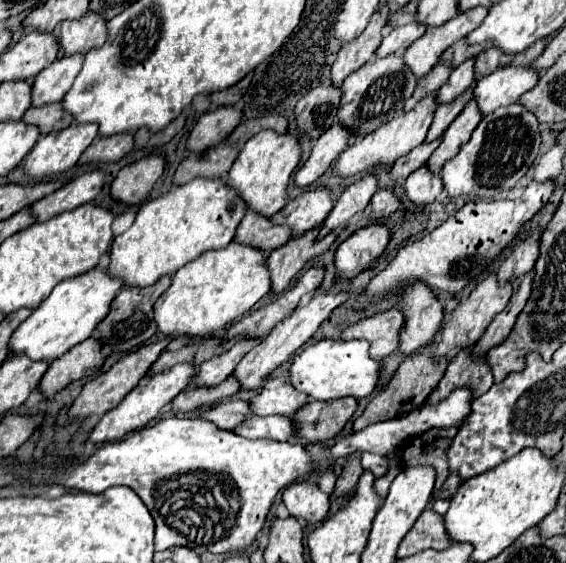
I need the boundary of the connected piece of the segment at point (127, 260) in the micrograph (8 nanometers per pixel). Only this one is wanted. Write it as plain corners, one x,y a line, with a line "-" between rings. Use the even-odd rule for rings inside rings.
197,178
183,186
175,186
165,196
159,196
155,200
141,204
133,226
129,230
125,230
123,234
115,236
111,250
109,250
111,262
107,266
107,272
109,272
109,276
123,280
125,286
147,288
147,286
155,284
161,276
175,274
185,264
193,262
193,258
199,258
201,254
205,254
209,250
225,248
233,240
235,228
241,222
243,214
245,214
243,200
231,188
227,188
223,180

